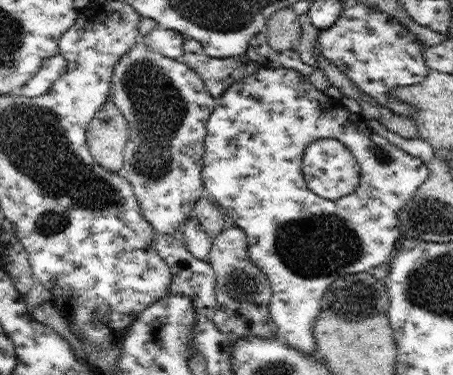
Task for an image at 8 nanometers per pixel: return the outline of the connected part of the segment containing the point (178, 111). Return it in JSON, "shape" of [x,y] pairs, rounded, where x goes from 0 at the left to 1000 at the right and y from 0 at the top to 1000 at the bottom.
{"shape":[[[307,101],[289,125],[285,141],[267,152],[263,168],[258,168],[252,195],[247,197],[247,221],[238,267],[249,269],[263,285],[263,293],[272,301],[272,309],[276,312],[278,328],[285,339],[287,360],[276,400],[272,403],[274,443],[269,448],[269,461],[296,501],[296,515],[300,531],[305,533],[311,571],[344,613],[344,624],[380,629],[380,619],[397,613],[402,597],[406,597],[406,592],[419,581],[419,576],[424,576],[424,560],[435,544],[435,536],[446,523],[455,520],[455,512],[448,504],[446,483],[446,421],[450,413],[450,379],[459,349],[457,328],[466,301],[470,299],[470,291],[481,275],[481,264],[477,264],[461,245],[461,237],[453,229],[448,211],[435,197],[435,192],[430,192],[419,176],[408,173],[408,165],[402,160],[386,163],[373,157],[371,152],[355,149],[353,141],[342,141],[340,133],[333,133],[322,117],[316,115],[316,107]]]}

